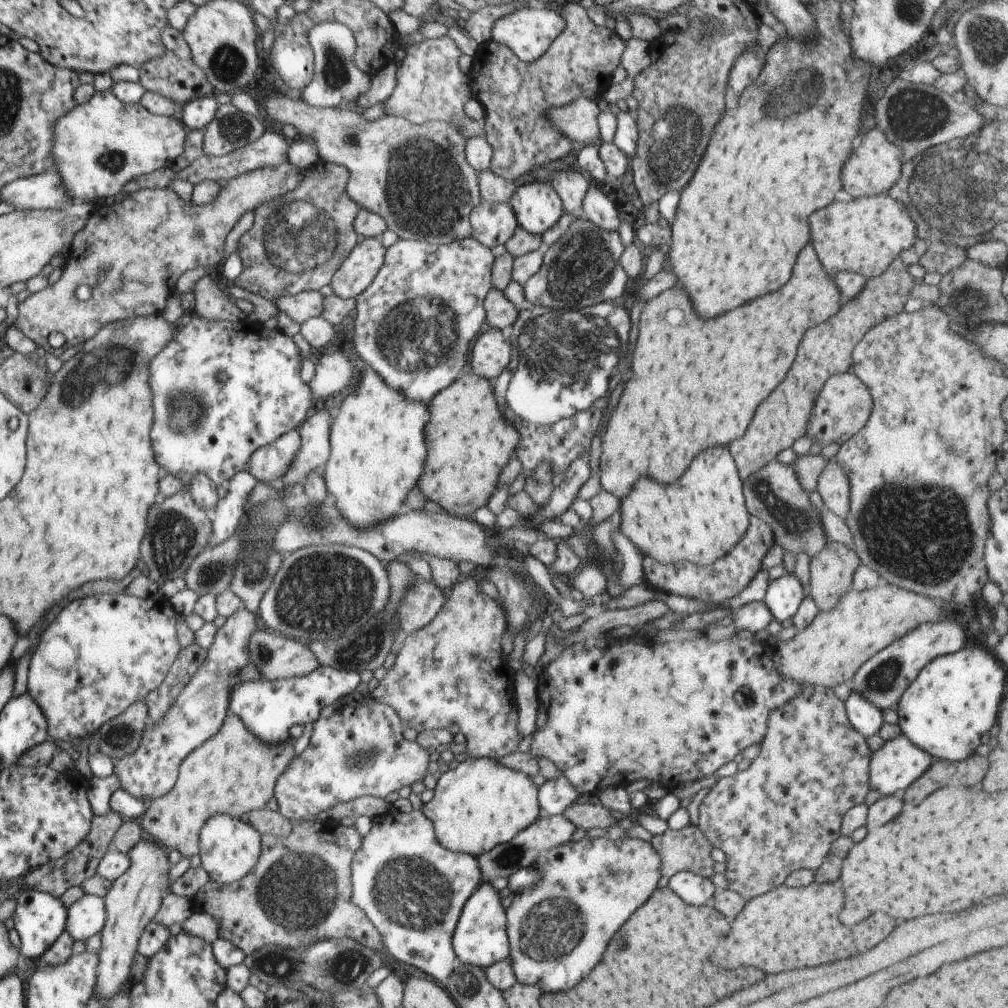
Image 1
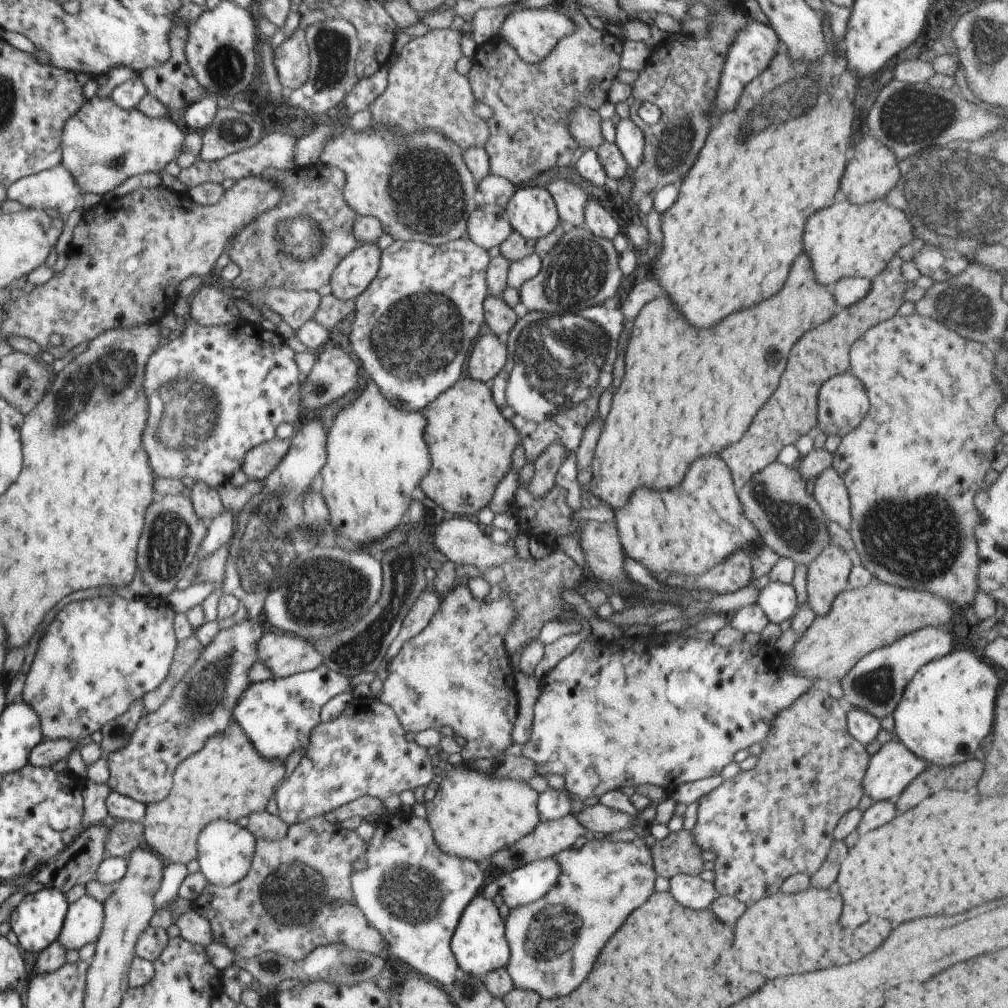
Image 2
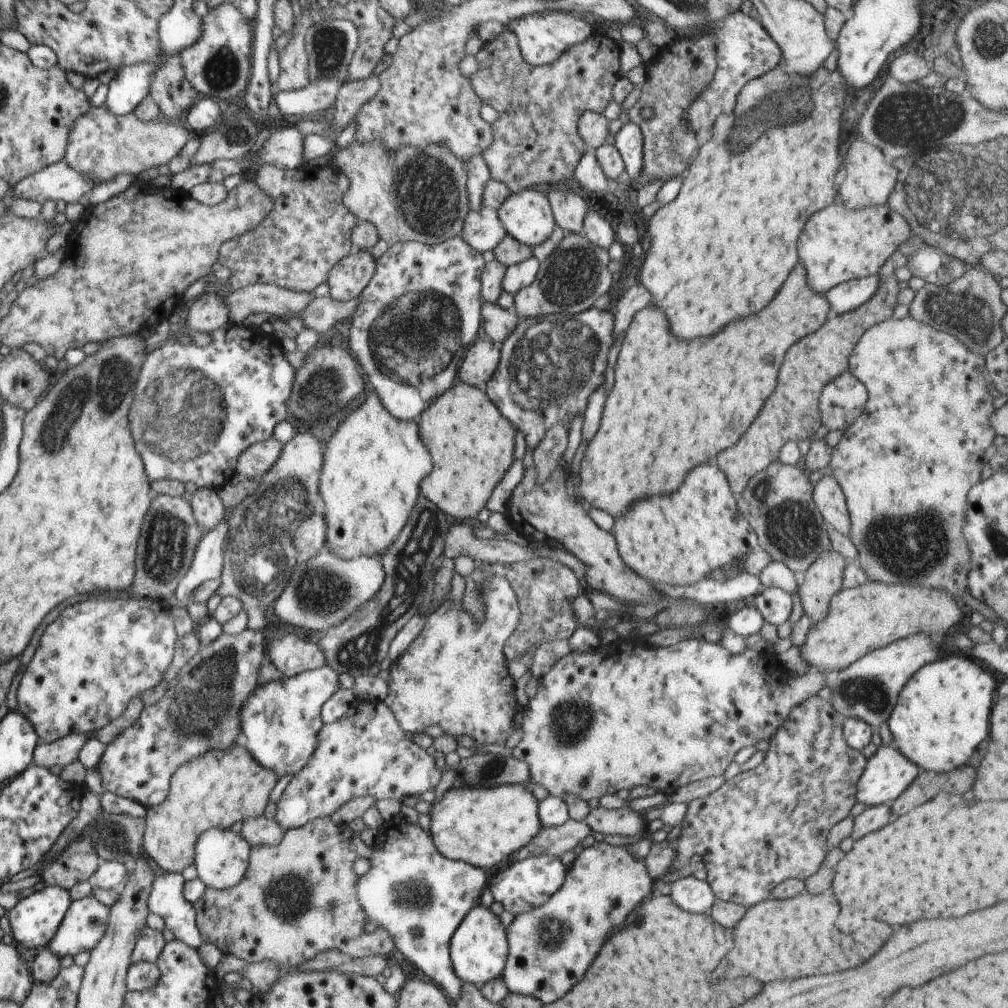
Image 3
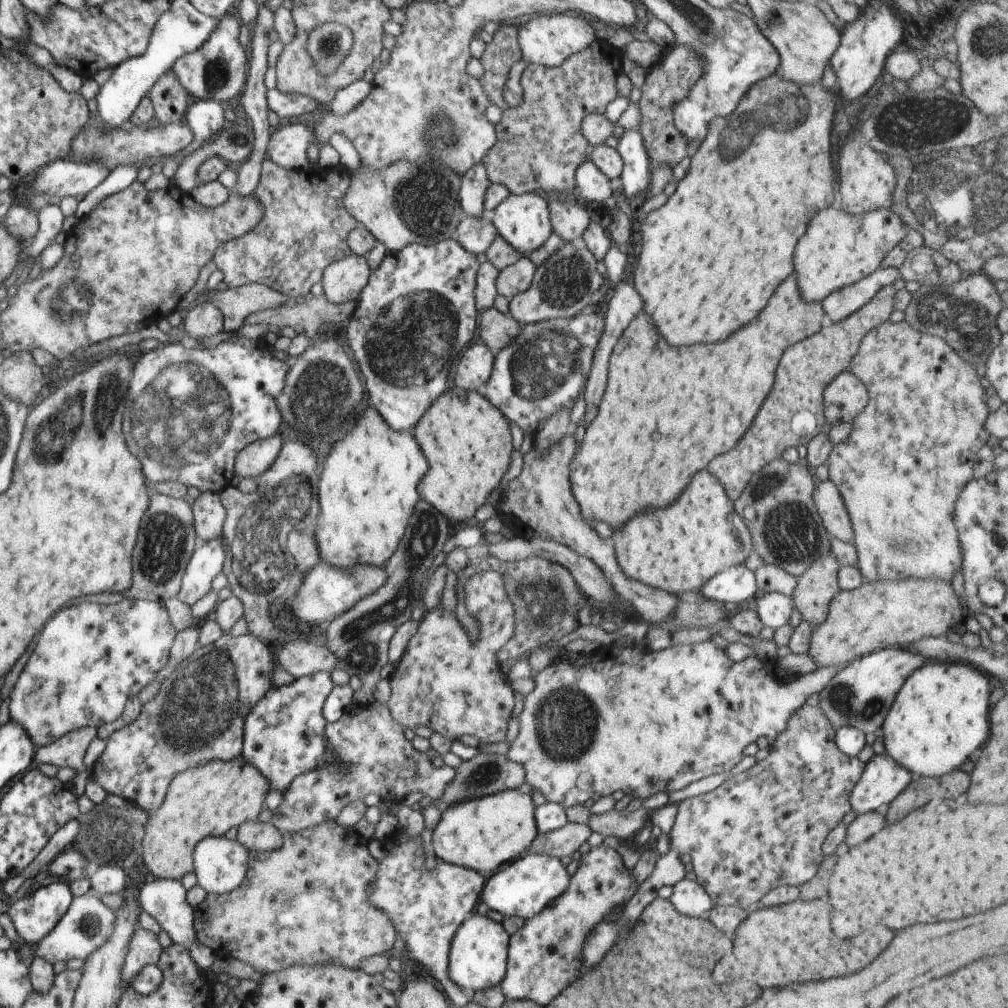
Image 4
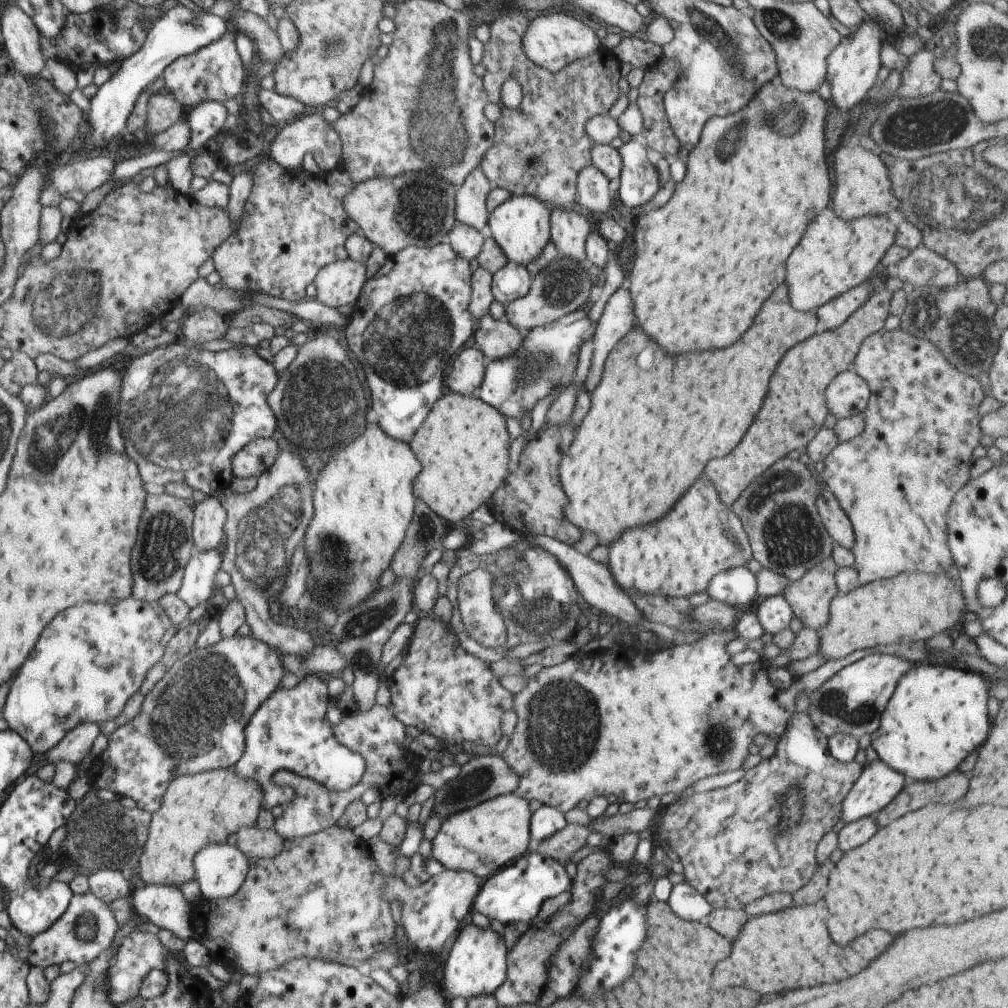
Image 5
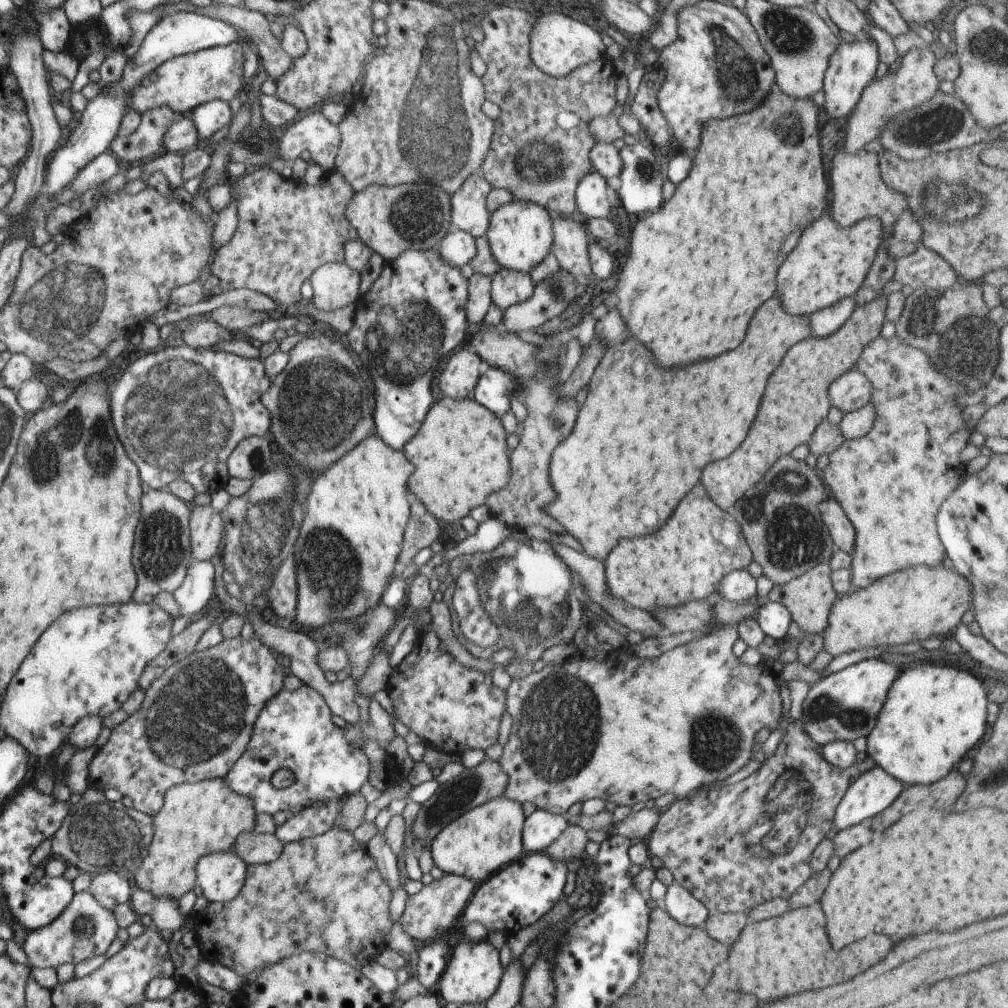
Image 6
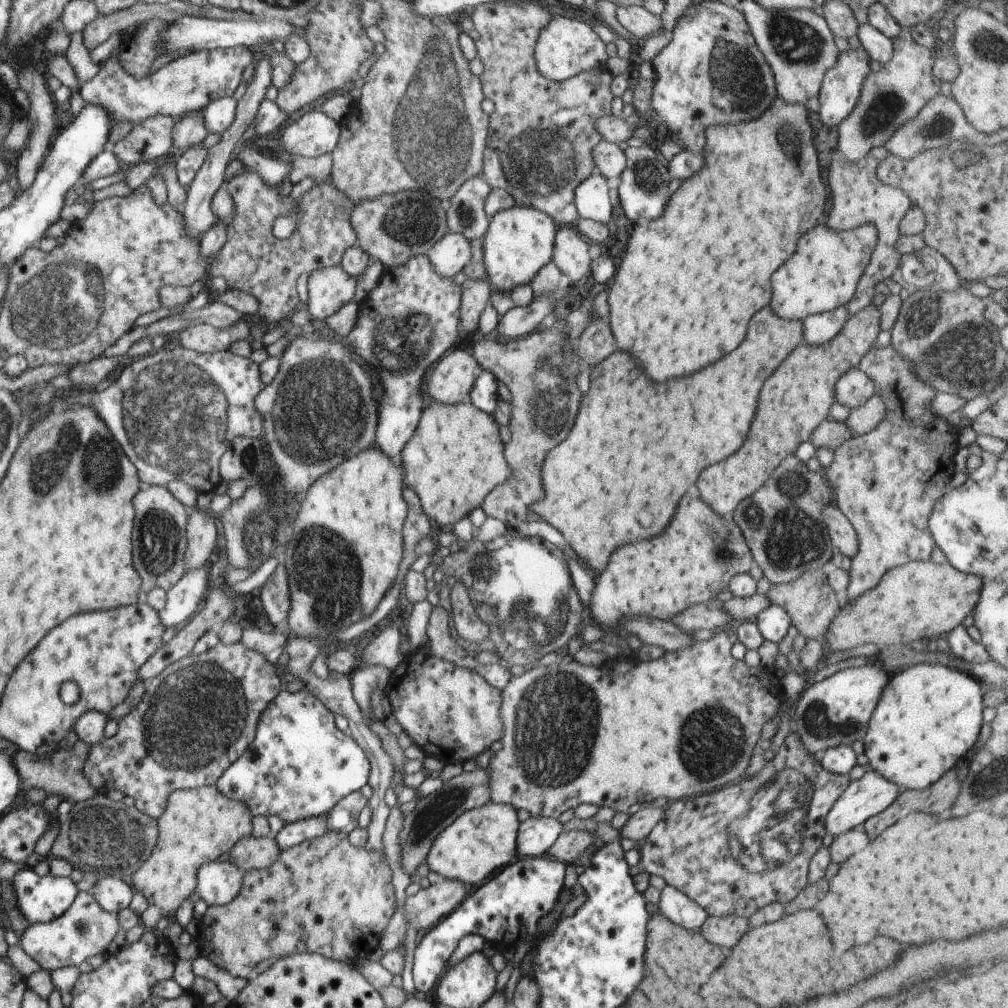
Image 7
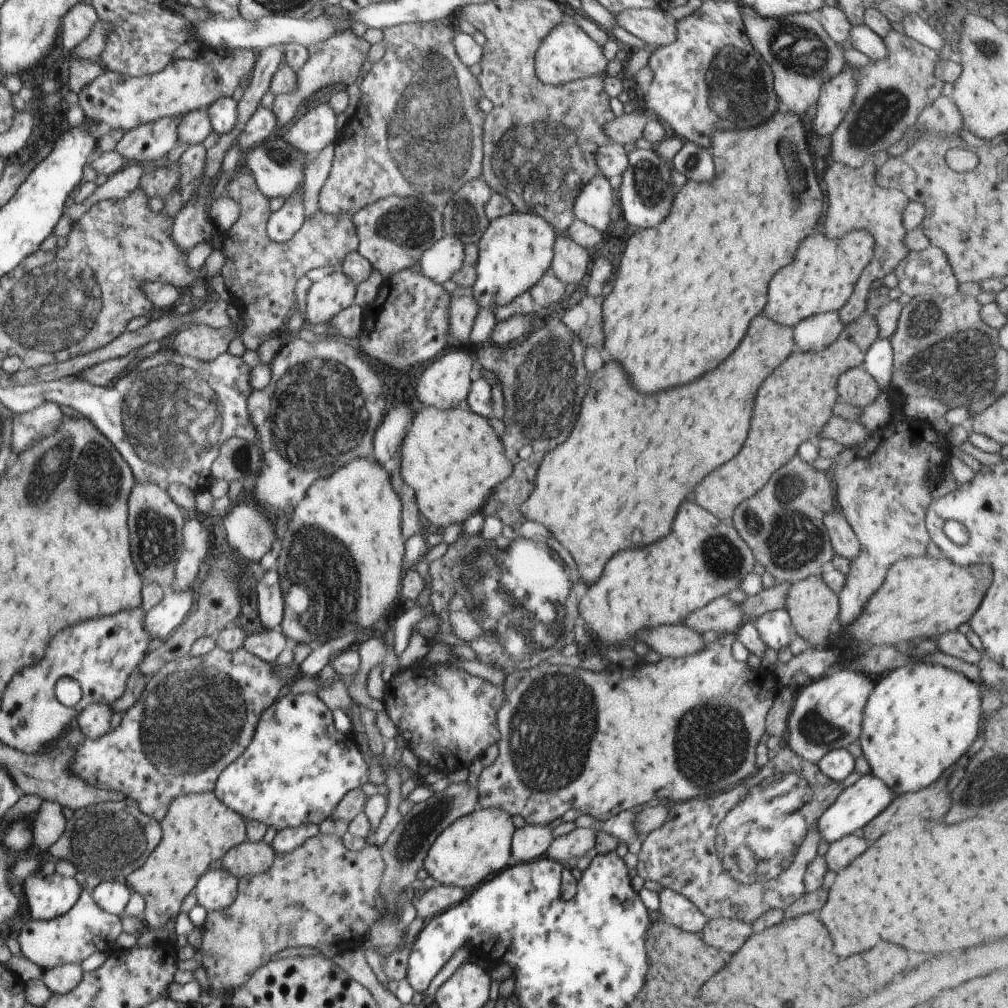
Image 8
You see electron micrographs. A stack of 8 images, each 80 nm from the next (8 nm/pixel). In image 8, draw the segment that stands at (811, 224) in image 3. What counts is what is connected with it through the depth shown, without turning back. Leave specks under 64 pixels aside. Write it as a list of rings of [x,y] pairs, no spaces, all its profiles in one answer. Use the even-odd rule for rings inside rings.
[[[855,230],[834,240],[826,238],[824,234],[808,236],[800,244],[794,264],[784,266],[770,280],[764,314],[774,322],[792,328],[806,318],[840,310],[850,299],[854,286],[862,270],[872,260],[873,253],[874,238],[866,230]]]

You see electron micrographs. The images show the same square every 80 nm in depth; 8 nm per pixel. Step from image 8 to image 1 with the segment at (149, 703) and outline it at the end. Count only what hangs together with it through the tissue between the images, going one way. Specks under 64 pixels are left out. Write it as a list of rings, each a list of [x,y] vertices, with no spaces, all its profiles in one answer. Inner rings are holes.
[[[246,608],[234,612],[222,627],[218,627],[212,646],[207,649],[206,660],[198,666],[194,676],[173,706],[158,722],[149,722],[136,752],[116,760],[114,774],[120,781],[120,788],[132,794],[134,798],[147,804],[168,794],[178,779],[180,764],[209,740],[224,724],[229,716],[230,692],[236,684],[240,684],[240,670],[250,665],[248,644],[250,636],[261,627],[255,614]]]

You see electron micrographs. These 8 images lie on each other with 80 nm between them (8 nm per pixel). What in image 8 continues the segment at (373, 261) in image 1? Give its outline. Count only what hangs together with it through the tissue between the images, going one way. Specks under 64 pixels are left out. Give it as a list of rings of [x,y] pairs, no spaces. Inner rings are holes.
[[[341,269],[310,285],[304,311],[306,326],[330,323],[334,316],[354,303],[357,286]]]

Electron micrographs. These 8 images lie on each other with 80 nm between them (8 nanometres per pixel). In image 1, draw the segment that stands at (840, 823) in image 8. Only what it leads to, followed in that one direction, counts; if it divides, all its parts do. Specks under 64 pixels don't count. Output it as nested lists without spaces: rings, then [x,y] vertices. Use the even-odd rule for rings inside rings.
[[[901,734],[871,754],[868,780],[870,790],[878,791],[881,796],[896,794],[896,790],[908,788],[918,780],[933,761],[930,754],[922,752],[914,742]]]

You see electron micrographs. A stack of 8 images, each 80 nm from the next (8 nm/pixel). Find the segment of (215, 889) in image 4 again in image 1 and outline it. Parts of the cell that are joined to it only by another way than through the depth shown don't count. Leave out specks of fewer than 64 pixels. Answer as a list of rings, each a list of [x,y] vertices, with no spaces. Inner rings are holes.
[[[230,814],[212,816],[204,824],[199,837],[201,868],[210,876],[210,881],[218,884],[234,884],[242,880],[258,861],[261,836],[249,823],[242,822],[241,818],[234,818]]]

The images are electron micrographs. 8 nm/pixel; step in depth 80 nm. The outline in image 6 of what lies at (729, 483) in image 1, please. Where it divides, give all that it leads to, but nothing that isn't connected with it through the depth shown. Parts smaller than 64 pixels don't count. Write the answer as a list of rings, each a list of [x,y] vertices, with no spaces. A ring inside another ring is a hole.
[[[696,484],[676,506],[670,520],[658,532],[650,536],[640,536],[636,540],[622,540],[606,558],[606,592],[614,600],[622,600],[632,608],[654,612],[656,607],[676,607],[690,601],[706,600],[712,592],[717,591],[719,580],[725,574],[736,569],[746,569],[753,561],[753,552],[743,535],[740,523],[732,516],[732,511],[720,510],[710,496],[706,496],[706,488]]]

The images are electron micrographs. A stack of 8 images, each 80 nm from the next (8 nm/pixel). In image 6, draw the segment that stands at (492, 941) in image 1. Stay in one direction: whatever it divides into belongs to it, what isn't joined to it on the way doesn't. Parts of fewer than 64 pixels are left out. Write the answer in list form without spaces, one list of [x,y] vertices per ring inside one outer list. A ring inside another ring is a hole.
[[[485,938],[481,942],[463,941],[450,951],[445,971],[440,977],[439,997],[446,1002],[462,1006],[466,1003],[485,1003],[500,984],[504,970],[499,950]]]

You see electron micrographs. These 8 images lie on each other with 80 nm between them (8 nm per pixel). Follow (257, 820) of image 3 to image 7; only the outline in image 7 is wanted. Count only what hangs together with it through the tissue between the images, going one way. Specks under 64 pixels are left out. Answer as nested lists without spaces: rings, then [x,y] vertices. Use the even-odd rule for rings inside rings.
[[[246,836],[236,842],[230,850],[229,859],[238,866],[242,874],[250,870],[264,870],[270,868],[280,855],[280,848],[274,838]]]

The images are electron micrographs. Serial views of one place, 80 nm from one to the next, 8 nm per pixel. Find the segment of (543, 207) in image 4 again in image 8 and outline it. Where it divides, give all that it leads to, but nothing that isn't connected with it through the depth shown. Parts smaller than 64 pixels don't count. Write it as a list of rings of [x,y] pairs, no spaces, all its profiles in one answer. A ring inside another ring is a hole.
[[[514,211],[508,216],[489,222],[478,243],[476,280],[472,286],[472,296],[478,308],[488,308],[490,312],[512,304],[518,296],[529,292],[544,273],[551,269],[554,244],[557,238],[554,228],[538,214]]]

